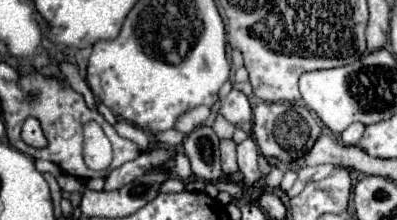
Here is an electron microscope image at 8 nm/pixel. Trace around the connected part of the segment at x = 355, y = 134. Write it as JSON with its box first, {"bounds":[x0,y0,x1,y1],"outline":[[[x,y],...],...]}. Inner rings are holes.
{"bounds":[340,124,364,146],"outline":[[[352,124],[350,128],[346,128],[346,130],[340,134],[340,140],[342,140],[346,146],[356,146],[358,140],[362,138],[362,132],[364,132],[364,126],[362,126],[362,124]]]}

